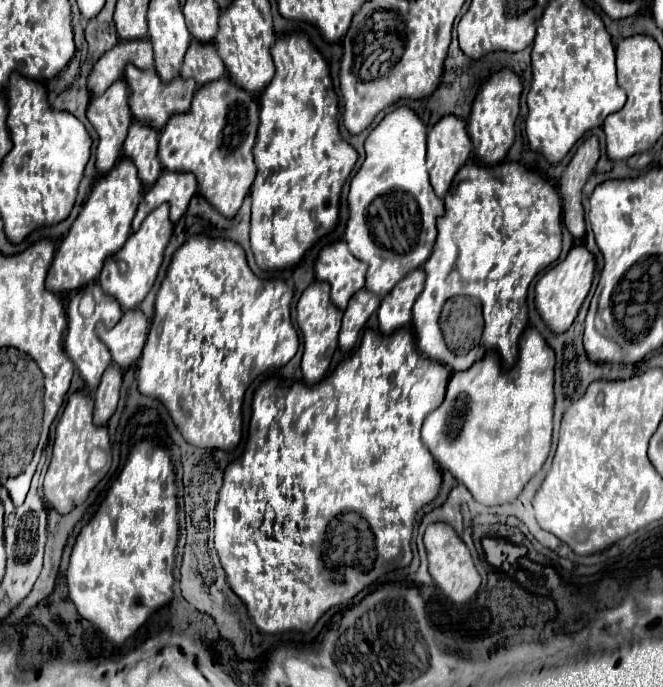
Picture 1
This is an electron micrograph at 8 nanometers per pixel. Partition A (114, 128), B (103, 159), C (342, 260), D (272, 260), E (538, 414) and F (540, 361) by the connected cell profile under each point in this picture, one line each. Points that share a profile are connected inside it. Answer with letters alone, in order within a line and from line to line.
A B
C
D
E F

